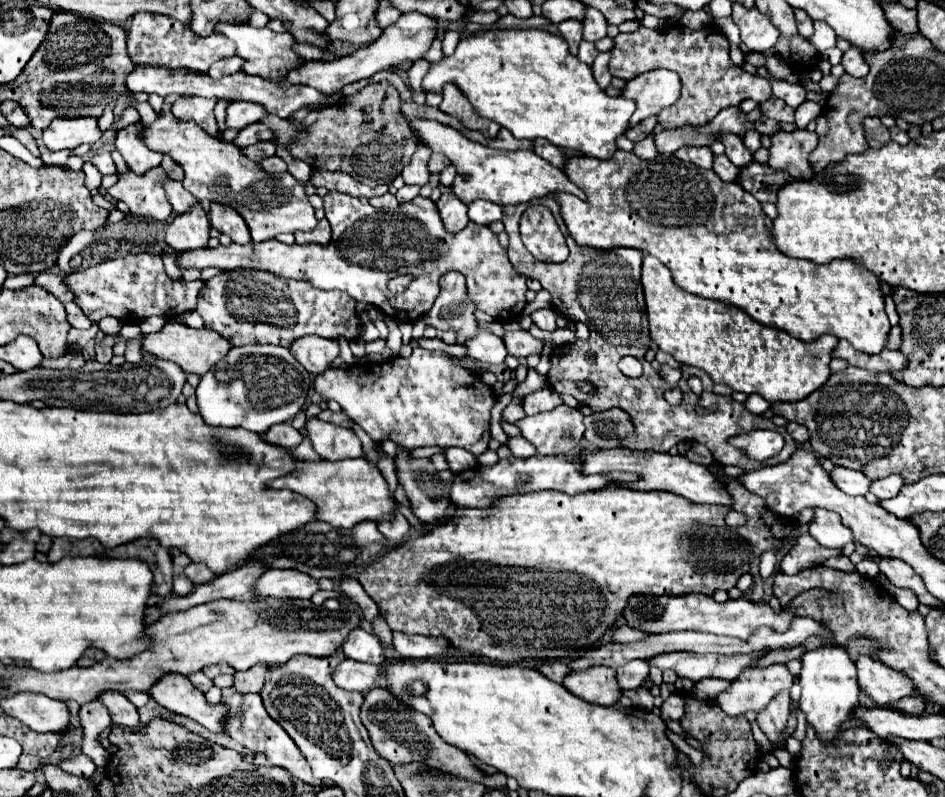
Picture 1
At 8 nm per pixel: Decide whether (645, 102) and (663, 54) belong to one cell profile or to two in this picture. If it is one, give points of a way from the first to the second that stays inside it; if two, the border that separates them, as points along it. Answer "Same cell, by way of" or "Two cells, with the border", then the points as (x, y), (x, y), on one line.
Two cells, with the border (627, 81), (644, 72), (657, 69), (671, 70), (680, 75), (680, 99), (675, 104), (672, 104), (672, 106), (664, 108), (657, 116)

